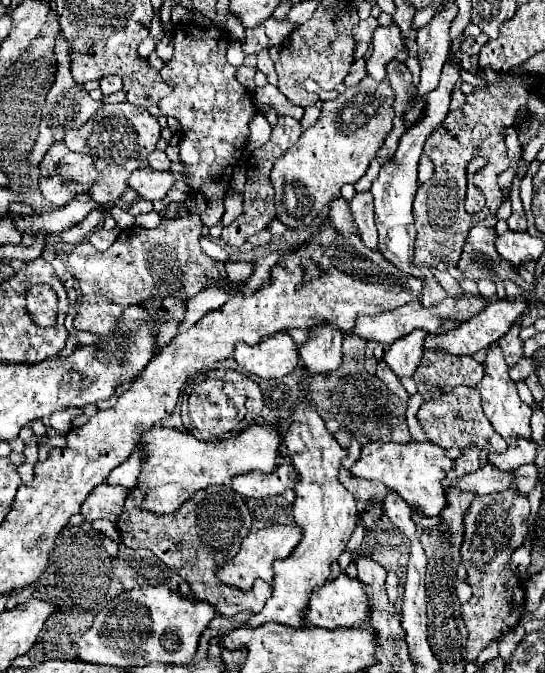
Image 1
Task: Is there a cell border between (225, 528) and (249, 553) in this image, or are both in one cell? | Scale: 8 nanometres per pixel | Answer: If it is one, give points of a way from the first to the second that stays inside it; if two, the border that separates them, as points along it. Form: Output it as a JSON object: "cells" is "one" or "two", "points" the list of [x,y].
{"cells":"two","points":[[250,531],[249,535],[243,539],[241,548],[234,556],[234,559],[219,567],[217,575],[220,580]]}

